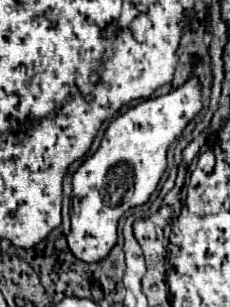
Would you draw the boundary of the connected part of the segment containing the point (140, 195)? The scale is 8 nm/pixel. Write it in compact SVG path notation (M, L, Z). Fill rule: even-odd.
M192 70L192 74L190 74L190 78L180 86L180 88L176 88L176 90L172 90L172 92L168 92L168 94L164 94L164 96L158 96L158 98L154 98L154 100L144 100L144 102L140 102L138 106L134 106L134 108L128 108L124 114L120 114L118 118L114 118L112 122L110 122L110 126L108 126L108 130L106 130L106 134L104 134L104 138L102 138L102 142L100 142L100 148L90 156L90 158L86 158L80 166L78 166L78 170L74 172L74 196L78 196L80 198L80 208L78 208L78 212L74 212L72 214L72 232L68 234L68 246L70 246L70 250L72 250L72 254L76 256L76 258L80 258L80 260L84 260L84 262L100 262L102 258L106 258L106 254L114 248L114 244L116 244L116 226L118 226L118 220L120 220L120 216L128 210L128 208L132 208L132 206L138 206L138 204L144 204L150 196L152 196L152 192L156 190L156 186L158 186L158 182L160 182L160 176L164 174L164 170L166 170L166 152L168 152L168 148L170 148L170 144L182 134L182 130L186 128L186 124L198 114L202 110L202 92L200 92L200 80L198 80L198 76L194 74L194 70Z

